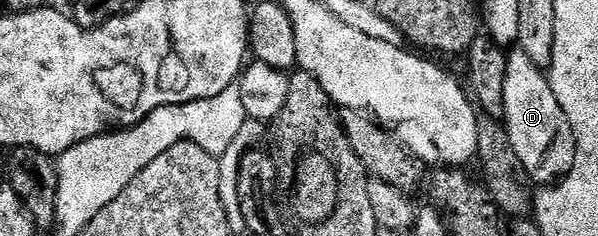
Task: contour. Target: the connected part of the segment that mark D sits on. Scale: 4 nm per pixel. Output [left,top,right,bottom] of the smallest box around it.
[504,48,575,184]

